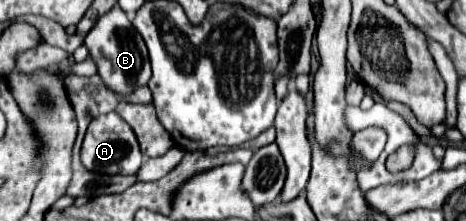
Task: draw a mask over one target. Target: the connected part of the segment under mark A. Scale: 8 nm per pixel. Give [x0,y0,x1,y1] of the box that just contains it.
[80,112,142,176]

